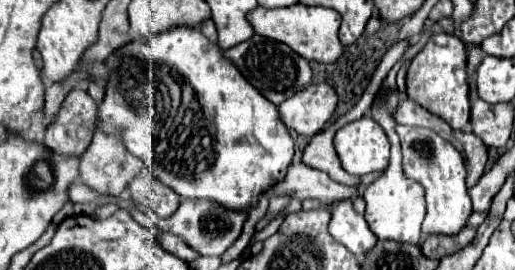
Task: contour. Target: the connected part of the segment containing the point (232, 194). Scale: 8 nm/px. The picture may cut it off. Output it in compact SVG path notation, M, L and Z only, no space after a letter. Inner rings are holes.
M175 27L167 33L161 33L157 39L153 41L141 41L135 39L129 45L117 49L107 61L105 61L107 69L109 69L109 83L105 87L105 99L99 107L99 127L105 133L115 133L119 129L125 147L137 155L139 159L143 159L149 167L151 173L167 187L171 187L177 195L185 197L185 199L209 199L213 203L217 203L219 207L227 209L227 211L249 211L257 197L261 197L263 193L267 193L275 183L279 183L279 179L283 179L283 175L287 173L287 167L291 165L293 159L293 139L287 131L287 127L283 127L283 123L279 121L279 113L277 107L271 105L267 99L263 99L263 95L259 95L259 91L255 91L255 87L251 87L243 75L239 71L235 71L235 65L227 59L223 59L223 53L217 45L211 45L209 39L199 31L199 29L191 29L191 27Z

